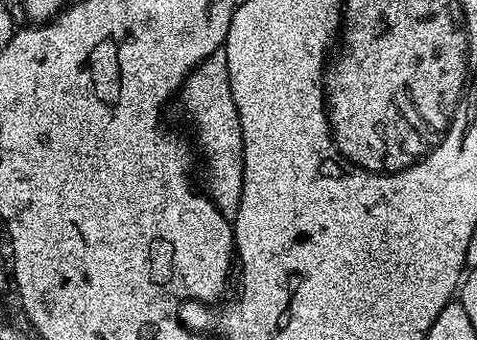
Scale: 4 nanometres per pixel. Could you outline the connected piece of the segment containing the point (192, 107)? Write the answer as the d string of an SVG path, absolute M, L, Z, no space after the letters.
M222 48L210 54L205 61L191 71L180 88L179 98L189 115L197 135L196 146L201 147L207 169L205 183L207 195L223 215L233 217L240 207L244 179L243 142L240 118L233 102L232 86L229 85L228 57Z

